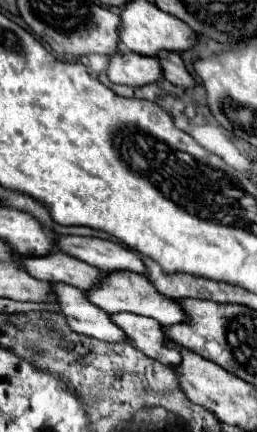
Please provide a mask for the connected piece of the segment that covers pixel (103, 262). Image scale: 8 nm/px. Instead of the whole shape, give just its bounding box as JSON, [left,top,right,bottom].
[57,236,147,276]

